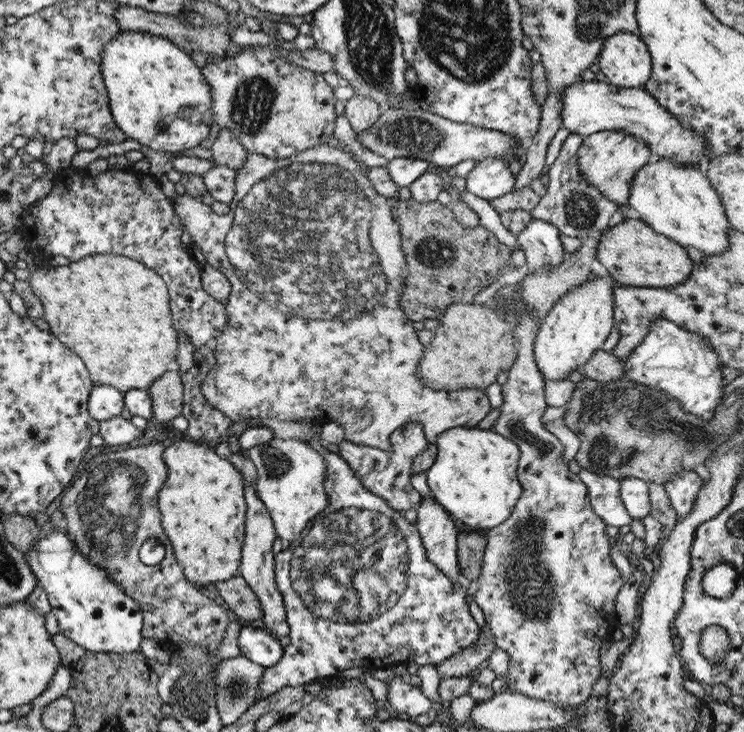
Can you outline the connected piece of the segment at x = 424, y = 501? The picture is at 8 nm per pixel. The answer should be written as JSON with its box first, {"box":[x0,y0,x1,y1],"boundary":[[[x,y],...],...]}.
{"box":[414,496,460,582],"boundary":[[[424,496],[419,498],[420,504],[415,511],[417,512],[417,520],[414,523],[421,540],[425,557],[441,572],[449,581],[456,582],[457,576],[460,574],[456,557],[456,537],[460,530],[453,525],[453,520],[443,510],[433,497]]]}

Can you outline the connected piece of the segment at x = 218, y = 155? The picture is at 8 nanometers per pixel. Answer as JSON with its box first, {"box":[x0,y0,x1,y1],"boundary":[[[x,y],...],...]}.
{"box":[209,128,248,169],"boundary":[[[219,128],[214,142],[209,148],[209,158],[214,165],[241,169],[248,153],[239,144],[237,137],[227,128]]]}

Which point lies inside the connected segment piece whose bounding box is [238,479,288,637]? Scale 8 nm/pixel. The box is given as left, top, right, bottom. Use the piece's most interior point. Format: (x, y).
(256, 567)

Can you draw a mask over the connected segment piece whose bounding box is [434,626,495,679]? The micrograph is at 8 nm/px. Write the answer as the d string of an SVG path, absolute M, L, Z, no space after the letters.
M487 626L479 628L479 637L475 645L461 650L458 656L447 658L435 670L440 679L447 677L470 676L482 667L495 646L491 630Z

